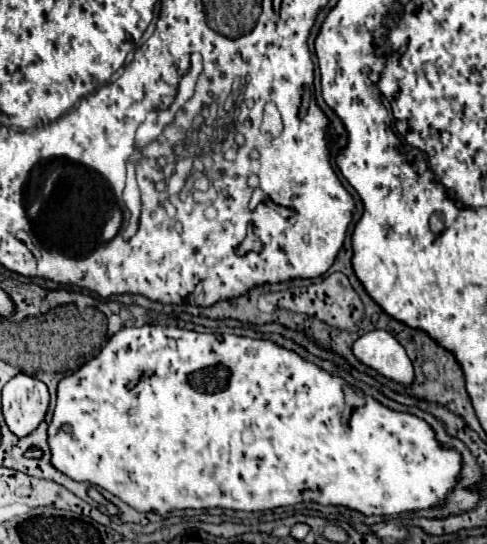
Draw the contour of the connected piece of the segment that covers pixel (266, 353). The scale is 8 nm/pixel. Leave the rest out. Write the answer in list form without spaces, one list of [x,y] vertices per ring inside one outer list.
[[[141,326],[141,328],[121,328],[113,334],[107,346],[97,358],[83,364],[71,376],[59,382],[57,406],[53,420],[49,424],[49,446],[53,452],[53,466],[75,478],[79,482],[89,482],[115,494],[137,512],[157,512],[167,514],[171,510],[183,508],[231,508],[231,510],[271,510],[279,506],[289,506],[297,502],[319,502],[347,506],[359,510],[367,516],[391,516],[411,510],[431,508],[445,500],[457,482],[461,470],[461,456],[455,450],[445,450],[431,430],[431,426],[411,414],[391,412],[373,398],[365,398],[361,408],[345,414],[345,392],[339,386],[339,378],[323,372],[311,362],[305,362],[295,352],[285,350],[269,340],[255,340],[231,334],[199,334],[191,330],[181,330],[175,326]]]

